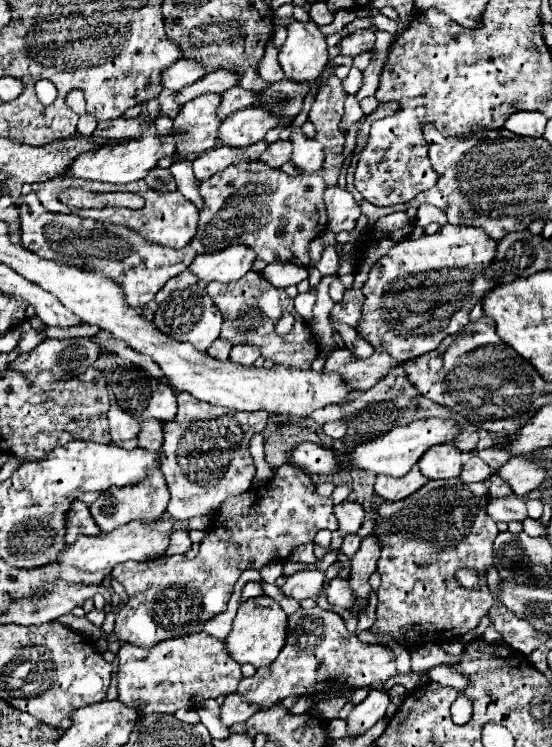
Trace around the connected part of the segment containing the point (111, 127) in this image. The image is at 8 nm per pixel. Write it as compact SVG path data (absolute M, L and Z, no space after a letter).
M116 118L112 122L98 122L96 130L92 136L96 138L106 138L106 140L116 140L116 142L124 142L124 140L132 140L138 138L142 134L142 125L139 120L132 118Z

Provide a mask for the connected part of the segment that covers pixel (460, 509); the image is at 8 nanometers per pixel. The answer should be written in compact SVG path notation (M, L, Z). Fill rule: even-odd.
M460 478L450 480L430 480L426 486L416 490L404 500L398 502L382 502L374 514L374 532L380 542L380 560L378 572L382 576L382 584L376 590L378 606L376 606L376 622L370 628L372 634L384 636L390 634L396 644L414 650L428 642L438 640L460 639L464 634L472 632L480 618L492 608L494 600L488 592L486 584L480 584L480 590L468 590L456 582L456 570L472 568L480 572L480 580L486 580L488 568L492 566L492 544L498 536L496 522L486 514L486 484L466 484Z

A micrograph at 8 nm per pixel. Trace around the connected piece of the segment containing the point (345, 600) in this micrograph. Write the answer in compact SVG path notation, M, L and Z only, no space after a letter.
M334 578L328 582L328 590L326 590L328 602L342 606L342 608L350 608L354 604L354 594L348 588L348 582L344 578Z

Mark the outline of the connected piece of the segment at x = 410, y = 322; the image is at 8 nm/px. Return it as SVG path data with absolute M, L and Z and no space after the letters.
M446 224L436 234L424 234L420 240L398 242L368 272L368 280L362 286L366 298L364 314L356 326L356 332L368 340L374 350L388 350L388 354L400 362L436 350L444 336L456 334L468 324L474 304L494 288L494 282L482 276L482 270L492 262L494 254L496 242L486 236L484 230L472 226Z

